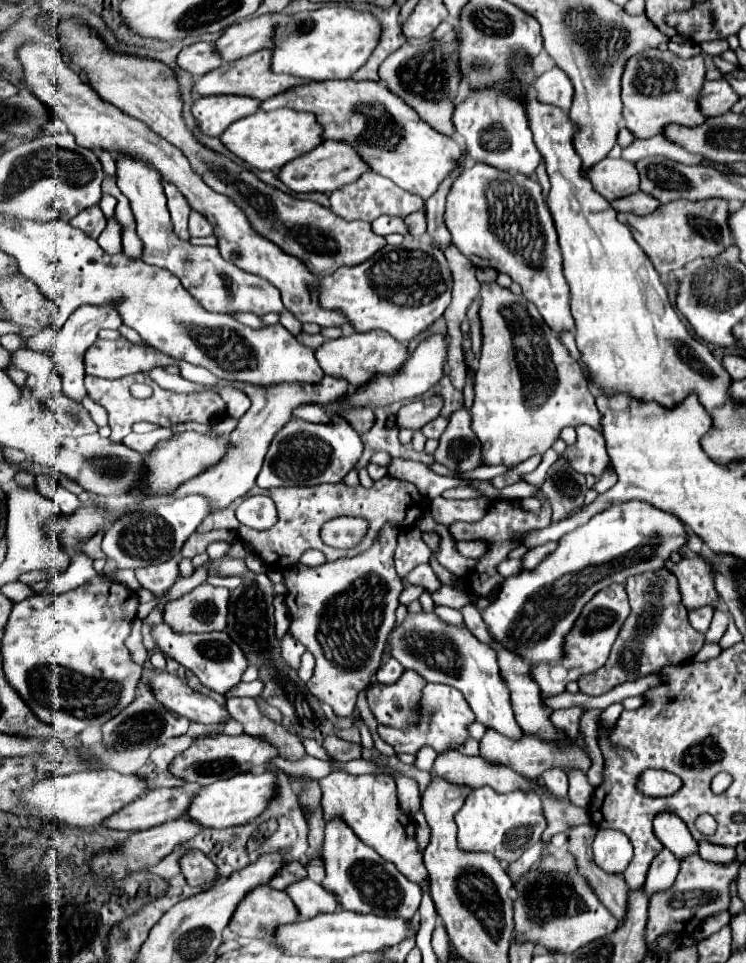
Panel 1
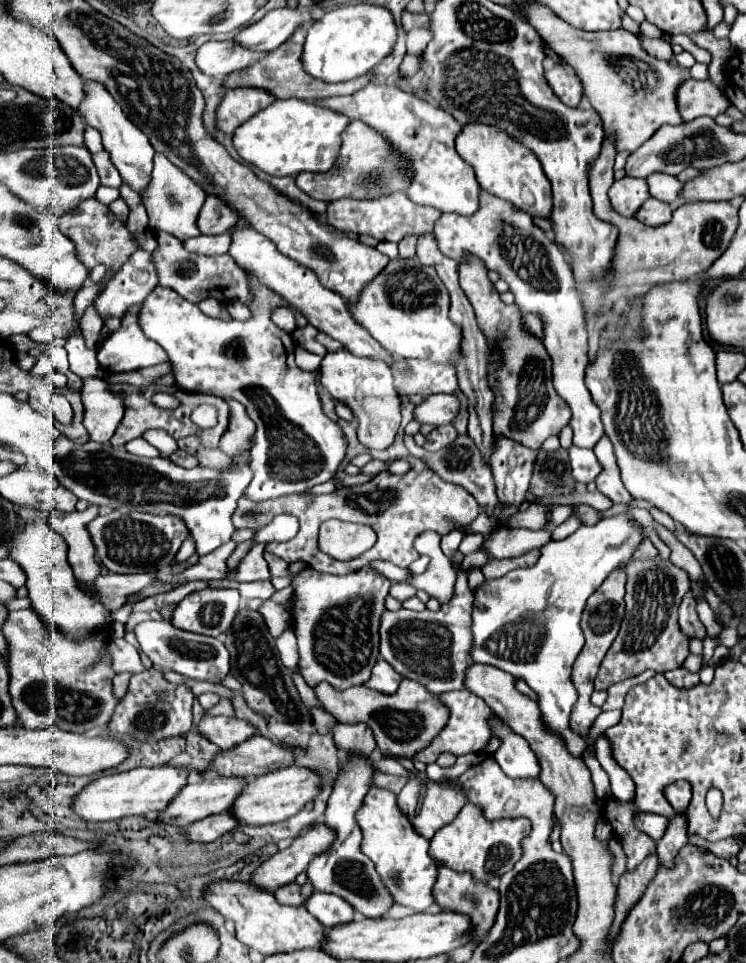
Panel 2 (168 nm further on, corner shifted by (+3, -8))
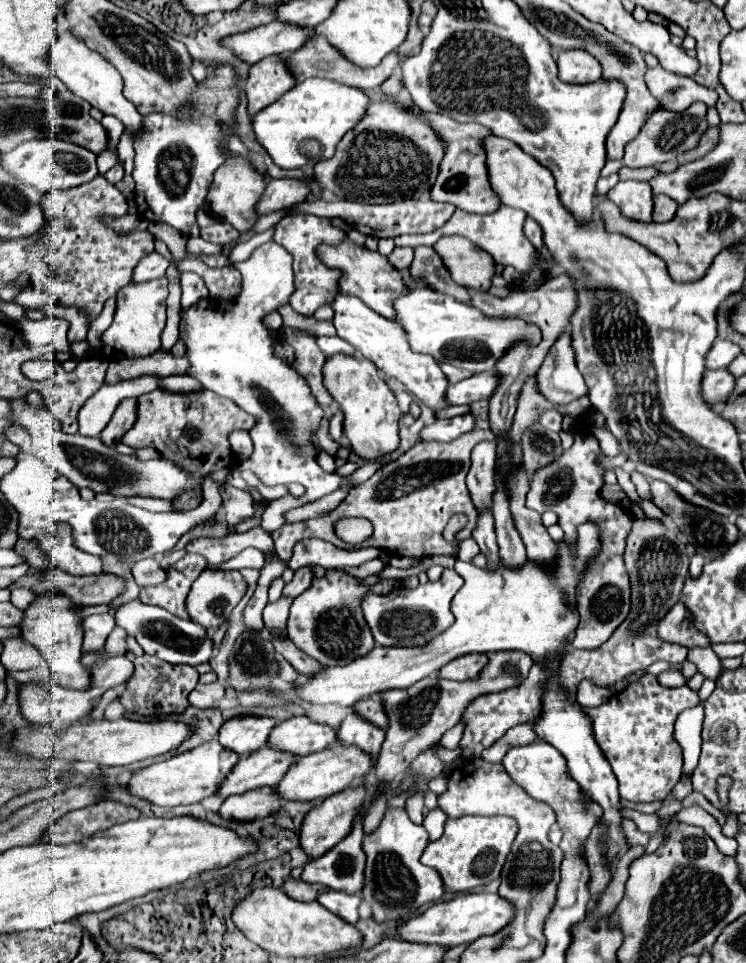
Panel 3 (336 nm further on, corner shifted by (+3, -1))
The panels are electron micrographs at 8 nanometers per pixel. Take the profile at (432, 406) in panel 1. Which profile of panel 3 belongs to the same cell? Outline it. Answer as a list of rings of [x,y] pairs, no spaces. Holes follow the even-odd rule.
[[[498,372],[474,374],[458,384],[450,384],[446,392],[446,402],[454,406],[454,404],[470,404],[482,398],[490,398],[498,388],[498,384],[500,384]]]

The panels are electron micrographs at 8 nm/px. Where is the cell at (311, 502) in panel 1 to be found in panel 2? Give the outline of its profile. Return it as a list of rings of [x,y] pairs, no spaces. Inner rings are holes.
[[[410,455],[408,459],[414,469],[404,475],[392,475],[392,473],[380,473],[372,481],[364,485],[354,487],[340,487],[334,493],[328,495],[312,495],[312,493],[300,493],[300,495],[286,495],[282,499],[268,499],[268,501],[250,501],[248,497],[242,497],[238,501],[236,511],[232,515],[236,529],[262,529],[268,525],[276,515],[288,513],[294,515],[300,523],[300,531],[294,539],[286,543],[268,543],[266,551],[272,555],[278,555],[286,563],[294,561],[306,561],[310,567],[314,567],[320,573],[334,573],[334,575],[346,575],[352,571],[362,569],[364,565],[382,559],[390,561],[398,567],[408,567],[412,561],[418,559],[418,551],[414,551],[414,539],[420,535],[420,531],[432,529],[440,535],[446,535],[446,531],[452,531],[456,525],[468,525],[472,523],[480,509],[476,499],[456,483],[442,481],[434,471],[430,471],[420,459],[414,459]],[[246,511],[262,511],[260,519],[242,519]],[[326,519],[340,519],[340,521],[356,521],[374,527],[378,541],[376,545],[362,555],[362,559],[356,561],[336,561],[330,555],[324,555],[318,549],[318,527]]]

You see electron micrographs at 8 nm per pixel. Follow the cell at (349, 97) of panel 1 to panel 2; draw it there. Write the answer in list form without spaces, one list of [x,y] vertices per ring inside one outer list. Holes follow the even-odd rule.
[[[366,85],[352,95],[336,95],[318,99],[318,107],[332,109],[350,121],[362,121],[370,129],[378,131],[390,143],[390,149],[404,155],[412,165],[412,185],[408,197],[418,205],[428,205],[438,211],[452,211],[460,215],[472,215],[478,207],[478,181],[472,167],[456,153],[454,137],[460,131],[460,123],[446,111],[432,107],[416,95],[404,93],[390,85]]]

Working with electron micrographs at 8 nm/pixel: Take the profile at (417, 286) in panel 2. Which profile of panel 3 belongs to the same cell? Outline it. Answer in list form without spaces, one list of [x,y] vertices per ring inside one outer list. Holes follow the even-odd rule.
[[[406,276],[406,284],[412,288],[412,292],[396,300],[396,322],[402,324],[402,328],[406,330],[408,342],[414,352],[430,354],[438,362],[446,362],[450,366],[478,374],[494,370],[498,360],[508,352],[508,348],[512,348],[512,344],[528,342],[534,346],[540,342],[540,330],[530,322],[524,322],[520,318],[506,320],[484,316],[478,308],[470,304],[460,304],[452,296],[430,292],[430,288],[418,284],[418,280],[410,280],[410,276]]]

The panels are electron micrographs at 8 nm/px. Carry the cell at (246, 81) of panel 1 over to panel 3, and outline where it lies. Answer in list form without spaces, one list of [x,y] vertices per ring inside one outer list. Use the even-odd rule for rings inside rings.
[[[314,36],[314,40],[306,42],[304,48],[300,48],[298,52],[292,52],[286,56],[286,62],[288,62],[288,68],[290,72],[296,76],[298,82],[306,80],[306,78],[312,78],[312,76],[318,76],[318,78],[328,78],[328,80],[338,80],[342,84],[350,84],[354,88],[362,88],[364,92],[368,90],[374,90],[378,88],[396,68],[398,64],[402,62],[402,58],[394,52],[394,54],[388,54],[378,66],[374,68],[358,68],[356,64],[352,64],[350,60],[346,60],[342,56],[342,52],[338,52],[332,44],[328,44],[328,40],[324,36]]]

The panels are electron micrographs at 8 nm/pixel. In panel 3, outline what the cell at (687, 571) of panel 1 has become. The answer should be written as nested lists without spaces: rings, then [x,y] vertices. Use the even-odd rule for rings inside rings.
[[[674,604],[674,608],[670,608],[670,612],[660,620],[658,636],[660,636],[660,640],[676,642],[684,648],[710,646],[710,640],[706,640],[706,636],[702,636],[700,632],[694,632],[690,628],[690,620],[686,620],[686,608],[682,608],[680,604]]]

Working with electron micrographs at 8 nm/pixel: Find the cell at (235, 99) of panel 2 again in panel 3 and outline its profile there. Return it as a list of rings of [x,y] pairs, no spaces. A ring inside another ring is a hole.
[[[268,56],[250,68],[246,80],[246,96],[250,100],[250,114],[276,102],[284,92],[296,84],[296,78],[286,68],[284,56]]]

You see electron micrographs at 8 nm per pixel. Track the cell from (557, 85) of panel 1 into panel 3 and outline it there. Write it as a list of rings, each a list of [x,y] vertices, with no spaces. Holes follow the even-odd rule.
[[[572,48],[562,50],[558,54],[558,76],[572,84],[588,84],[590,80],[598,80],[602,76],[600,62],[586,50]]]

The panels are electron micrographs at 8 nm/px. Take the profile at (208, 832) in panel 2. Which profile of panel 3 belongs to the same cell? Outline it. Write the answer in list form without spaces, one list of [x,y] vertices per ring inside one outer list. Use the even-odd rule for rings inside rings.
[[[262,786],[262,788],[254,788],[250,792],[226,798],[226,802],[220,808],[220,814],[222,814],[222,818],[234,818],[234,820],[248,822],[248,820],[266,818],[266,816],[274,814],[276,810],[280,810],[282,802],[284,800],[276,792],[276,788]]]

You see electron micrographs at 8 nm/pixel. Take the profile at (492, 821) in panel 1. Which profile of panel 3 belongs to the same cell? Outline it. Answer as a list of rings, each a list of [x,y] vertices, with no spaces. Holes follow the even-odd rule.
[[[464,816],[462,820],[448,820],[442,838],[426,846],[422,864],[434,868],[440,874],[444,892],[468,892],[474,888],[482,888],[488,882],[500,878],[502,866],[516,834],[518,824],[514,824],[514,820],[510,820],[508,816]]]

